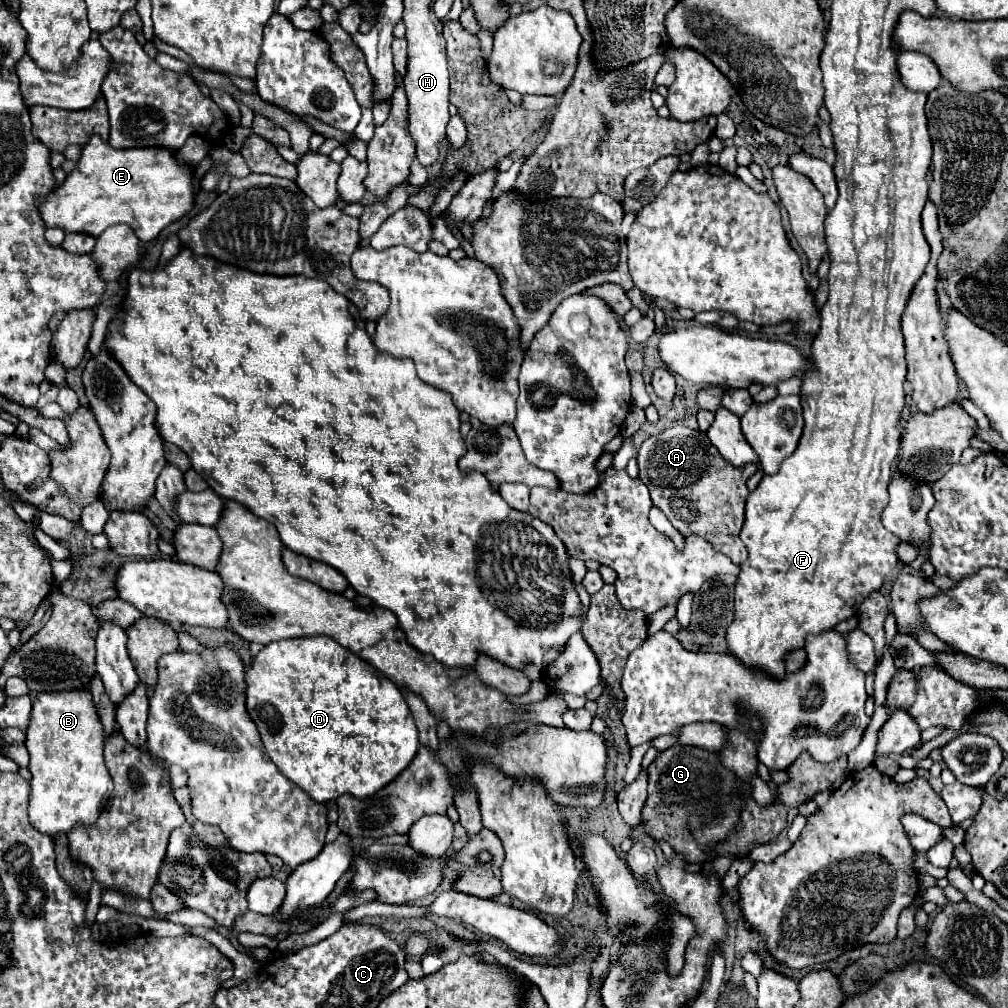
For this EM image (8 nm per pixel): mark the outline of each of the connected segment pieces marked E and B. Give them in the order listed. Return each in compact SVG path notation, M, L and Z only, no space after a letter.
M92 136L82 150L76 170L38 206L48 228L58 226L66 232L100 236L108 226L128 224L142 242L152 242L168 224L192 212L198 196L194 178L196 168L180 160L178 150L164 150L162 146L116 150L100 136Z
M88 688L40 692L36 696L32 722L26 732L26 748L30 752L28 770L32 772L28 816L36 830L56 836L80 822L96 822L114 790L112 776L104 766L104 740L104 726L96 718L96 704Z

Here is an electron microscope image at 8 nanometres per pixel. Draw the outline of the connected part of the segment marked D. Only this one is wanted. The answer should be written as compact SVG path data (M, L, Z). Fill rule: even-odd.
M330 636L290 638L290 640L278 640L278 642L264 646L254 656L250 670L246 670L246 708L248 708L252 722L260 730L260 736L262 736L262 742L264 742L264 748L266 748L266 754L270 756L270 760L280 768L280 772L286 778L290 778L296 786L306 790L314 802L330 802L330 800L336 800L340 794L352 794L356 798L372 796L382 786L392 782L392 778L396 778L412 762L412 758L416 756L416 750L420 746L414 718L412 718L398 686L390 678L386 678L380 670L376 670L372 664L368 664L368 662L360 660L360 656L352 654L352 650L344 650L344 646L334 642Z

